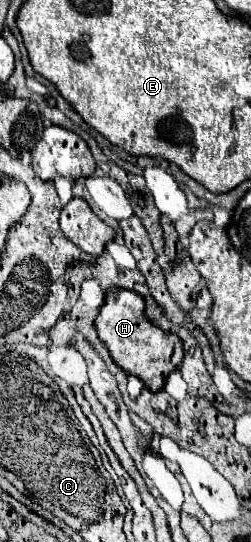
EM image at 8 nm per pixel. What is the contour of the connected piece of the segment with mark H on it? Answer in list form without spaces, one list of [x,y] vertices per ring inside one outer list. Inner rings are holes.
[[[131,290],[107,292],[105,304],[99,310],[95,328],[99,340],[107,346],[113,362],[127,374],[137,376],[151,392],[159,392],[165,384],[169,372],[177,368],[183,360],[183,344],[175,334],[165,334],[161,328],[155,328],[143,314],[143,298]]]

